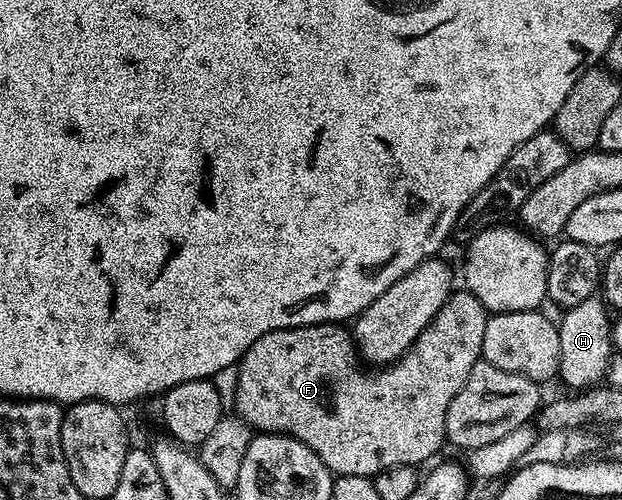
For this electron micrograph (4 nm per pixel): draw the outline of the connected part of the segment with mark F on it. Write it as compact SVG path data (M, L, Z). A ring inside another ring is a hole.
M466 291L452 292L451 298L445 303L445 307L441 307L441 311L437 311L437 315L431 320L429 327L425 327L425 331L421 331L421 335L417 335L417 339L404 351L402 357L398 357L382 367L369 367L373 369L366 369L359 362L361 353L357 348L352 330L342 324L302 325L296 329L269 331L269 335L261 335L261 339L257 339L257 343L253 343L253 347L249 347L249 351L245 351L245 355L239 360L237 385L233 398L233 406L235 405L236 409L234 412L244 425L260 434L286 435L292 441L300 441L302 445L313 450L317 459L321 459L321 463L325 463L325 467L330 469L332 474L340 477L357 475L358 477L374 478L375 474L385 471L389 467L397 467L398 465L422 466L422 461L429 460L442 445L445 445L447 435L445 415L449 411L449 403L453 403L453 395L457 395L457 391L461 391L461 387L465 387L465 379L469 379L469 371L473 371L473 363L477 363L483 356L485 323L488 316L489 311L474 295Z

